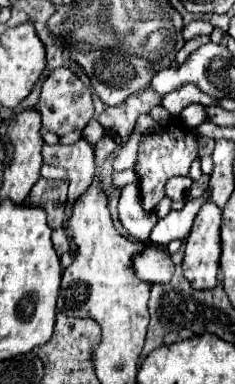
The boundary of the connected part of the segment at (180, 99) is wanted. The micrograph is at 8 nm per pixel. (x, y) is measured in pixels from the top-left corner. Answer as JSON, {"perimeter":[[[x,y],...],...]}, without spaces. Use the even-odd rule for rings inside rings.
{"perimeter":[[[186,85],[186,87],[178,89],[178,91],[172,91],[170,95],[164,95],[164,99],[162,99],[162,105],[164,105],[170,113],[174,113],[174,115],[180,115],[180,111],[182,111],[186,105],[190,105],[190,103],[200,103],[200,105],[206,103],[206,105],[208,105],[204,93],[198,91],[198,89],[192,87],[192,85]]]}

